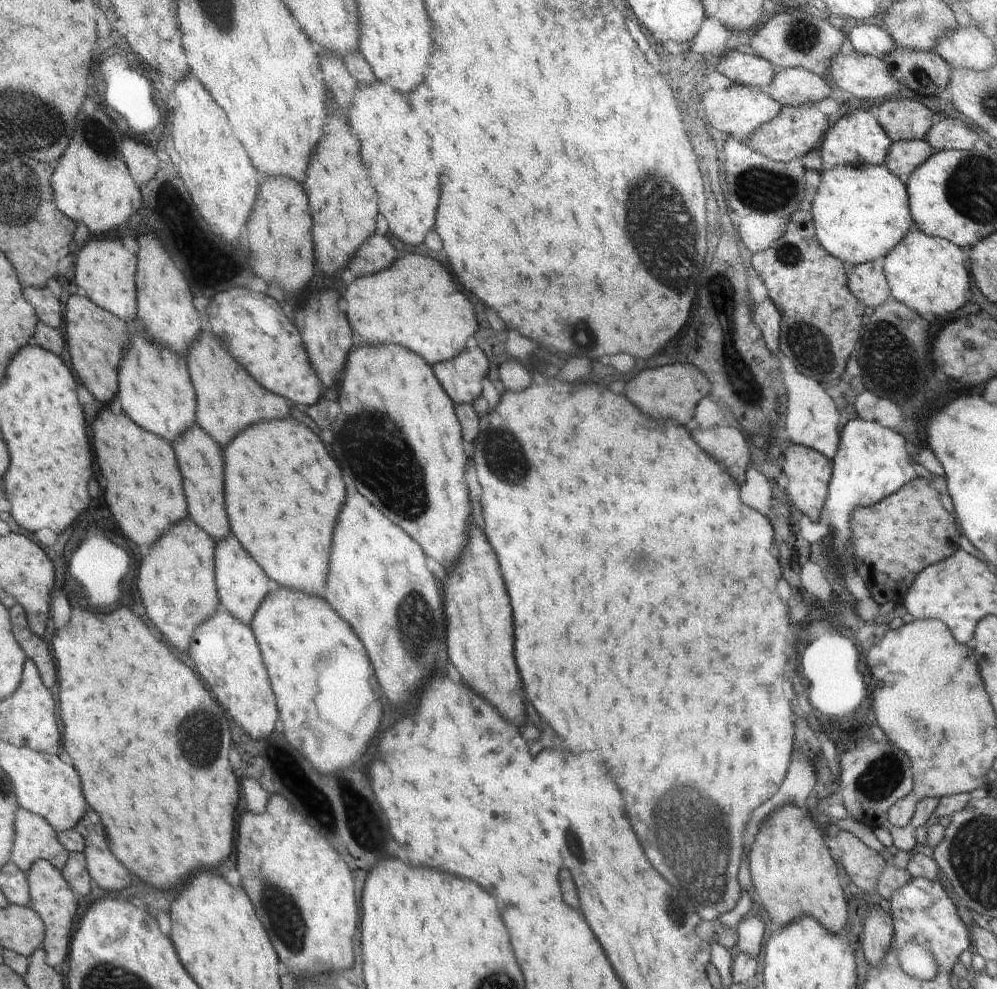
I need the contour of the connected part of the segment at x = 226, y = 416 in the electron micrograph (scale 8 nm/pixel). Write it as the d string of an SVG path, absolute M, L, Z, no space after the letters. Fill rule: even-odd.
M200 333L189 350L188 360L197 388L197 422L218 444L226 446L240 430L258 420L288 416L288 402L260 386L214 333Z

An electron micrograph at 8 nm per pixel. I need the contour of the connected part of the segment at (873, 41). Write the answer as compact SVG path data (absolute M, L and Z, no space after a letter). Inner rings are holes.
M857 22L851 23L847 31L851 43L849 48L866 56L885 61L886 56L890 56L896 50L896 42L884 27Z

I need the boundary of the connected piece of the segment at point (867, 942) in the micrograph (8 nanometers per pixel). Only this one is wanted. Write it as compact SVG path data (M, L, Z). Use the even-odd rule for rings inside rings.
M876 904L866 912L864 921L864 954L869 965L878 968L894 938L893 920Z

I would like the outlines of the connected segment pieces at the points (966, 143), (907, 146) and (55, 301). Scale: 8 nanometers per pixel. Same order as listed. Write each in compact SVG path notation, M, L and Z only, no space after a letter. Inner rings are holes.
M942 118L934 124L933 129L926 136L925 141L937 151L972 150L978 134L964 126L964 122L956 118Z
M900 140L894 142L885 166L894 176L908 180L914 172L918 171L922 164L926 164L931 156L930 149L921 140Z
M25 287L25 295L38 311L41 320L50 326L65 327L65 314L66 310L62 308L60 299L54 296L54 292L46 287Z

